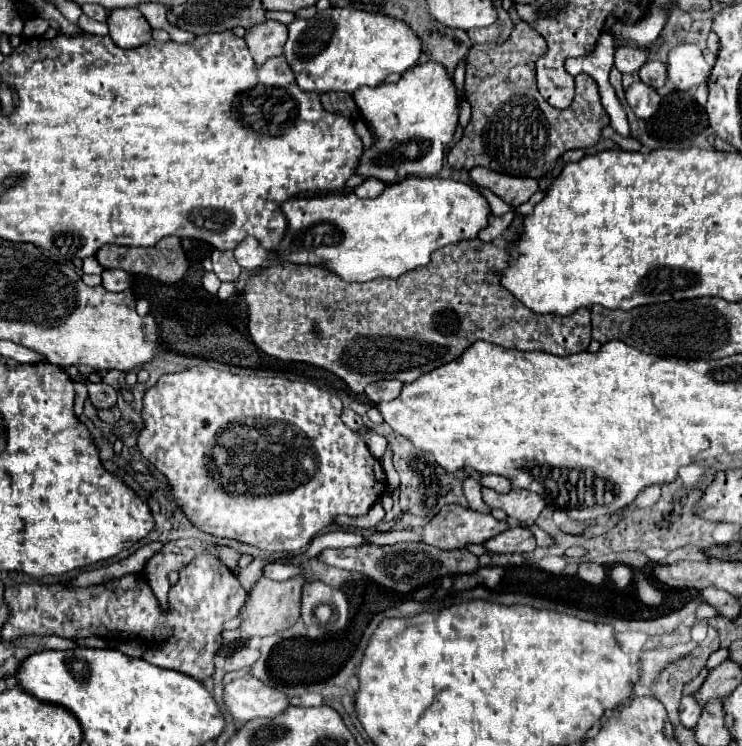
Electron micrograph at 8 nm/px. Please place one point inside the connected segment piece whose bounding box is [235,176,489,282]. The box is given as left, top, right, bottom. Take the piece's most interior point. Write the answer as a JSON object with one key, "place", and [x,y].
{"place":[358,240]}

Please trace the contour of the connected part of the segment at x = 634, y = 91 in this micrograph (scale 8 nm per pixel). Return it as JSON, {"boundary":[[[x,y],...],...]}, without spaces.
{"boundary":[[[641,80],[631,84],[625,90],[625,98],[627,98],[627,104],[631,106],[631,110],[635,112],[635,116],[641,120],[649,120],[661,102],[661,96],[657,94],[657,90],[643,84]]]}

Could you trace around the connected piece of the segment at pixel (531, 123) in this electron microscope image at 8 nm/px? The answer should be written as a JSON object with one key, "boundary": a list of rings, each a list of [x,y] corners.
{"boundary":[[[525,22],[513,26],[513,34],[503,44],[473,44],[467,52],[465,64],[465,96],[471,104],[471,120],[463,128],[461,140],[449,150],[447,160],[453,168],[471,170],[473,166],[485,166],[499,174],[541,178],[553,170],[559,156],[573,148],[591,148],[601,136],[601,128],[609,124],[609,116],[601,104],[597,82],[589,74],[575,76],[575,98],[569,108],[553,108],[543,100],[535,84],[535,68],[529,56],[529,32]]]}

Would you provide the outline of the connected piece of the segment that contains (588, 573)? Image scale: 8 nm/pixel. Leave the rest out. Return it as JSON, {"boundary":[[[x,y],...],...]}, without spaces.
{"boundary":[[[585,562],[579,566],[579,578],[589,582],[589,584],[601,584],[601,580],[605,580],[605,568],[595,564],[595,562]]]}

